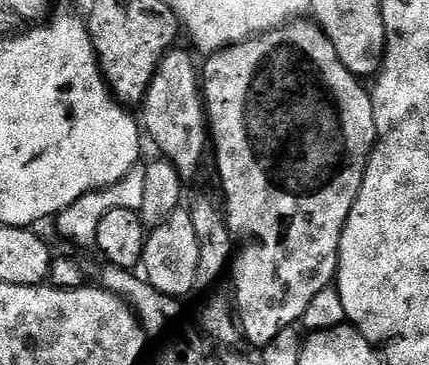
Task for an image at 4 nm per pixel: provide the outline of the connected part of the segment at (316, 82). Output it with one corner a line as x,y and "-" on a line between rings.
300,17
292,22
286,23
284,27
278,27
272,31
266,31
263,35
257,35
253,39
247,39
243,43
236,43
233,47
224,47
223,50
215,52
214,55
206,56
205,62
201,67
201,90
203,92
203,102
207,108
207,117
209,120
209,131
213,136
213,159
215,155
215,163
219,166
219,183
223,186
223,199
225,204
225,218
227,228
232,239
235,240
235,254
233,256
233,298
235,300
235,310
240,327
243,329
243,336
246,342
252,343
256,349
262,349
269,345
269,341
273,341
273,337
277,337
277,333
281,333
281,329
286,327
294,327
300,322
305,313
305,309
309,309
309,304
313,301
313,297
317,297
317,293
321,293
321,289
332,286
336,282
339,274
339,246
341,245
341,237
343,230
347,224
349,213
353,209
353,205
357,201
357,197
361,193
361,185
365,181
365,173
367,172
367,163
371,160
371,154
375,148
375,114
373,113
373,105
371,104
371,96
368,88
363,88
360,76
353,74
349,69
345,69
345,65
341,61
341,57
337,57
337,49
333,49
333,41
329,41
329,37
323,31
318,23
307,17

